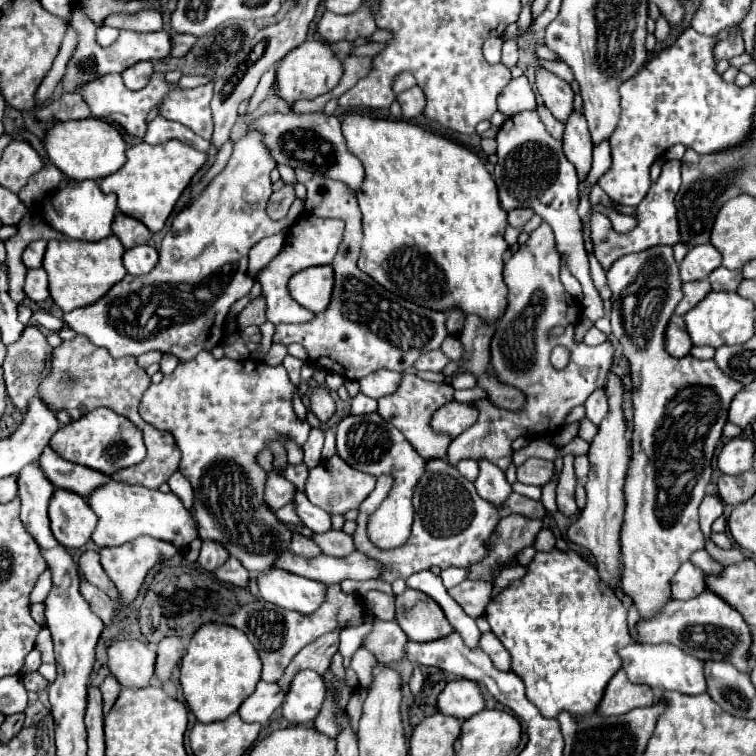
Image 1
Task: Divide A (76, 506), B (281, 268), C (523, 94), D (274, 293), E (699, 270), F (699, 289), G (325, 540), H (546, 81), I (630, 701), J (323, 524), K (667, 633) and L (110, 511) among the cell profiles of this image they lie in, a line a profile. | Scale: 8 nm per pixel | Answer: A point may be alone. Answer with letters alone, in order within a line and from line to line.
A
B D
C
E
F
G
H
I
J
K
L

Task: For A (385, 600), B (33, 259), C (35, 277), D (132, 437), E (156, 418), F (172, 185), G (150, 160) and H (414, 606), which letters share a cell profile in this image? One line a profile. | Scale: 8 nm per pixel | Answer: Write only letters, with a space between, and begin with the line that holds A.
A
B
C
D
E
F G
H

